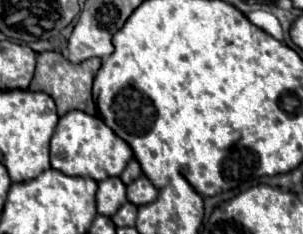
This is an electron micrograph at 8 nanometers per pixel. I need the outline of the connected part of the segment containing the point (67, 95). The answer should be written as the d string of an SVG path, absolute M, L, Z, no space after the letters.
M41 52L41 54L37 54L37 70L29 84L29 90L31 92L47 92L55 100L59 116L71 112L71 110L81 110L81 112L95 116L97 108L95 108L95 102L91 96L91 84L93 84L93 78L95 78L99 66L101 66L99 58L87 60L81 66L73 66L59 52Z

